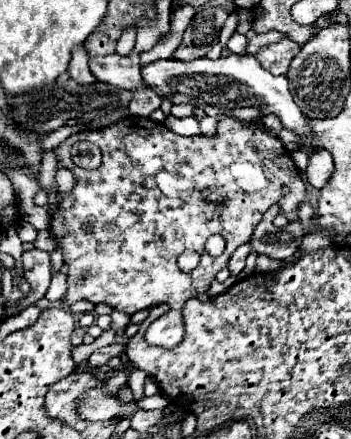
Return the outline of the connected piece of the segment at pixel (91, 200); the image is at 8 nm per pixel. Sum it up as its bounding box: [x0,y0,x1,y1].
[51,115,305,315]

